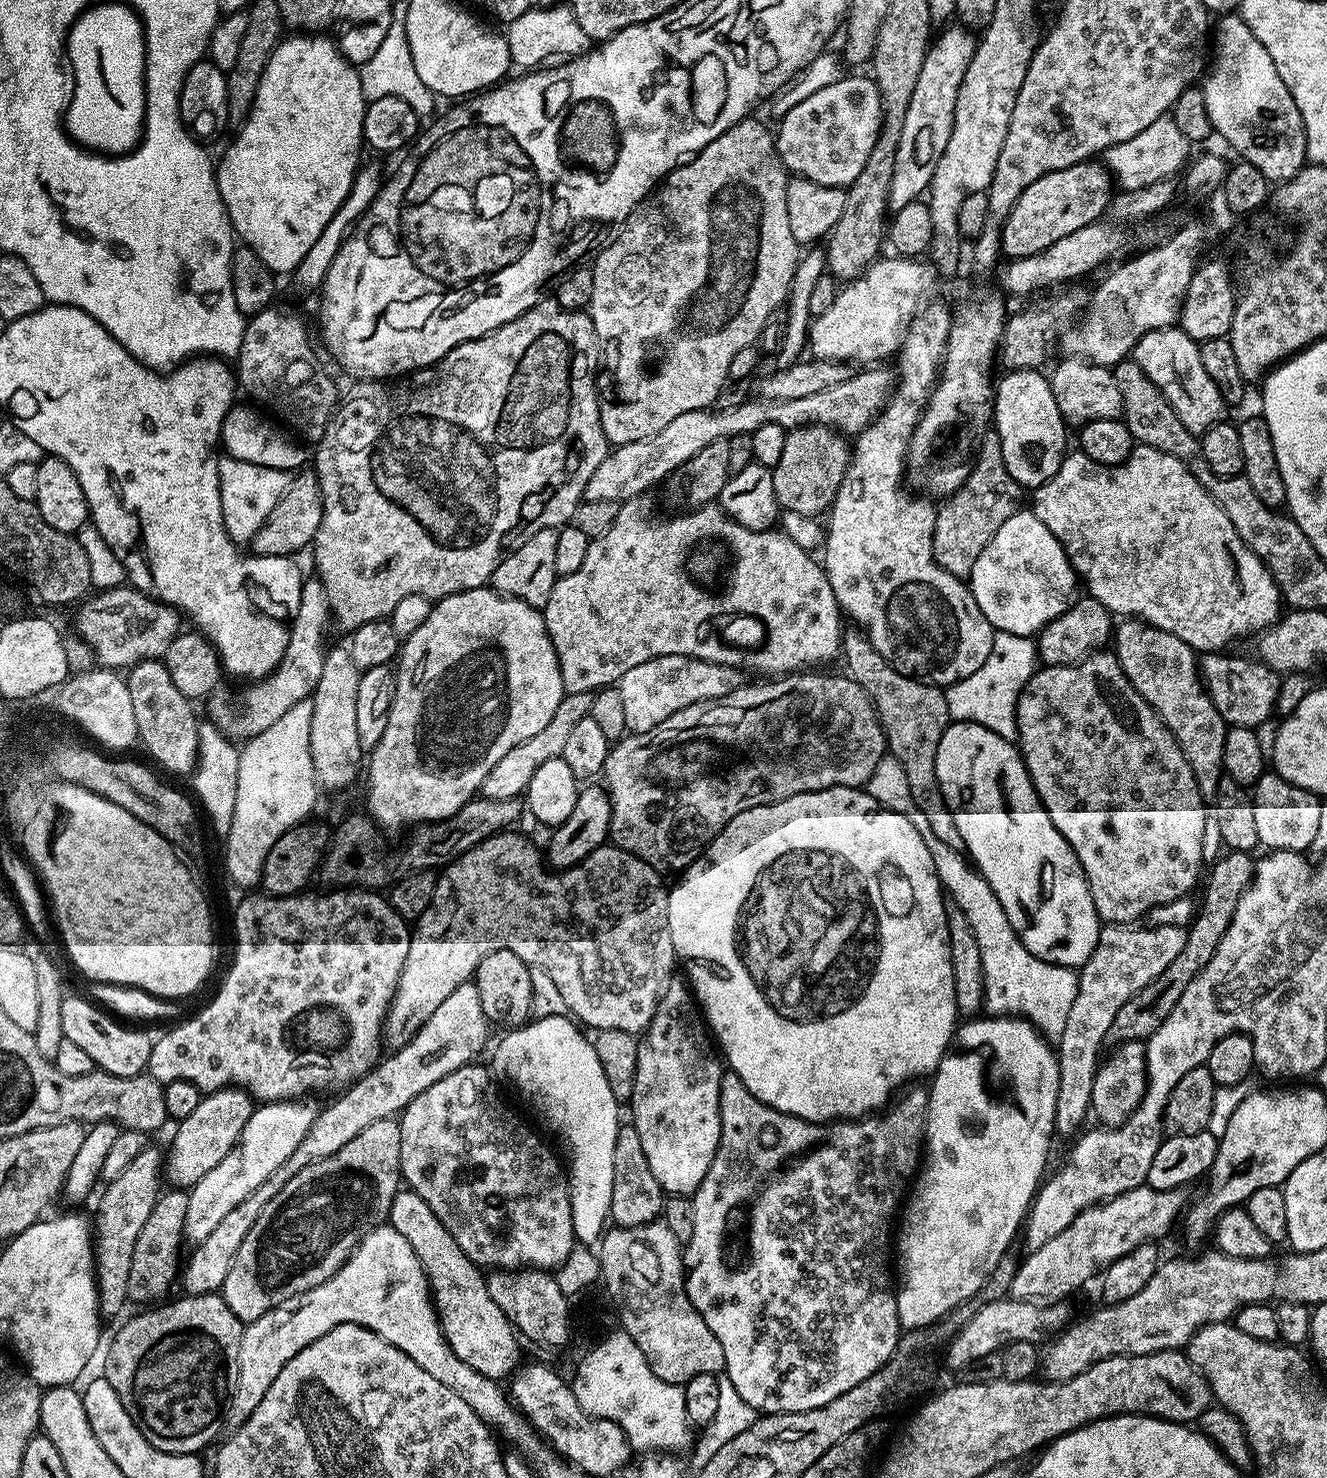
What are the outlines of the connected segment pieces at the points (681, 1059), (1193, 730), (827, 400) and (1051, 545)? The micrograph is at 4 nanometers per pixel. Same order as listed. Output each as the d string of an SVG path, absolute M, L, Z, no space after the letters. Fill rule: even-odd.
M669 980L650 1026L639 1037L638 1070L634 1074L630 1123L638 1130L646 1162L650 1162L650 1174L658 1178L661 1190L669 1196L691 1197L698 1190L702 1178L706 1178L706 1170L710 1170L710 1162L714 1162L716 1147L720 1144L722 1060L701 1013L697 1011L698 1004L689 985L680 980Z
M1124 618L1114 628L1114 655L1122 666L1126 678L1146 698L1146 702L1160 716L1160 720L1172 731L1172 737L1178 742L1186 762L1190 762L1190 770L1194 770L1200 794L1205 798L1215 797L1216 783L1222 775L1222 746L1226 742L1229 725L1218 714L1214 702L1198 675L1198 656L1182 638L1170 634L1166 630L1158 630L1153 624L1139 618Z
M888 366L865 367L858 370L860 372L855 371L849 375L847 380L838 382L838 386L826 386L826 390L818 390L806 398L755 398L756 400L744 400L741 404L732 404L729 408L699 408L686 414L678 414L678 418L673 418L667 426L662 426L658 434L650 434L650 438L638 438L638 442L615 445L602 466L594 470L590 482L586 482L584 499L620 504L635 496L651 493L655 484L663 485L669 476L675 474L686 462L690 462L694 454L719 445L731 437L754 433L758 426L777 424L785 430L791 430L804 428L808 424L821 424L855 438L880 415L881 408L888 403L892 389L896 386L895 371L891 367L884 367Z
M1031 510L1016 512L1002 526L998 526L998 534L986 542L986 550L978 554L978 562L974 562L974 570L970 577L970 587L974 594L974 602L978 602L978 610L986 614L996 632L1009 632L1019 636L1035 637L1054 618L1058 618L1078 599L1076 592L1078 577L1068 561L1068 555L1062 550L1058 538L1038 522Z

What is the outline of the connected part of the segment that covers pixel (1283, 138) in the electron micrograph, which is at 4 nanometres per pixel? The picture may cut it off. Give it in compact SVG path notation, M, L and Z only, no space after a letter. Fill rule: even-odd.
M1240 15L1224 16L1217 24L1215 21L1214 35L1210 40L1210 63L1207 65L1202 87L1213 133L1217 137L1220 135L1230 147L1237 148L1243 159L1258 166L1258 170L1266 174L1269 182L1289 180L1292 173L1307 161L1306 134L1300 123L1298 106L1294 106L1294 98L1274 66L1274 58L1266 54L1266 46L1262 46L1258 38L1254 38L1254 30L1246 26Z

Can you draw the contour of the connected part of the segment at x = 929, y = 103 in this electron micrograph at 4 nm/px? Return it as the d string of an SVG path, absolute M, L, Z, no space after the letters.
M955 27L946 29L928 45L928 53L922 62L922 74L918 74L910 107L906 109L898 154L894 157L894 176L890 178L888 194L889 213L902 210L902 206L921 199L927 193L934 178L934 166L938 166L938 158L942 158L946 142L950 142L958 90L962 86L962 78L966 78L966 66L970 66L970 58L974 58L977 42L977 37L967 27Z

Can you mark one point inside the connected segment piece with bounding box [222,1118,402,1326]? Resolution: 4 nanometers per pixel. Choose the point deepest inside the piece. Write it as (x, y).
(305, 1233)

